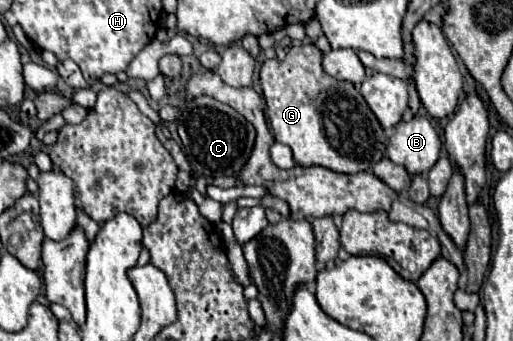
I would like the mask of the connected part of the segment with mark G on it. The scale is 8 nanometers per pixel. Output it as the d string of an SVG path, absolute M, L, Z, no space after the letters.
M295 43L285 61L267 59L261 65L261 87L275 141L289 145L301 167L321 165L335 173L373 171L383 159L389 137L361 93L345 81L335 81L321 67L323 53L313 43Z

